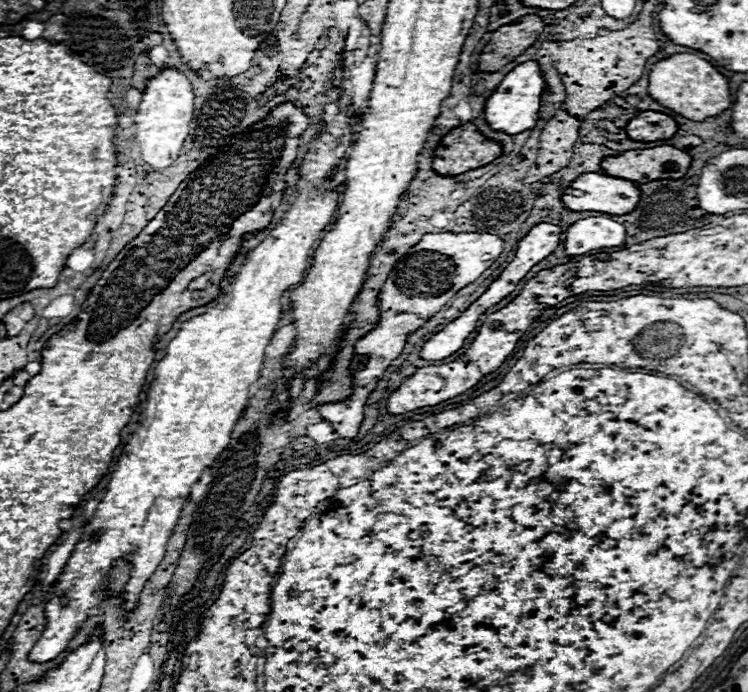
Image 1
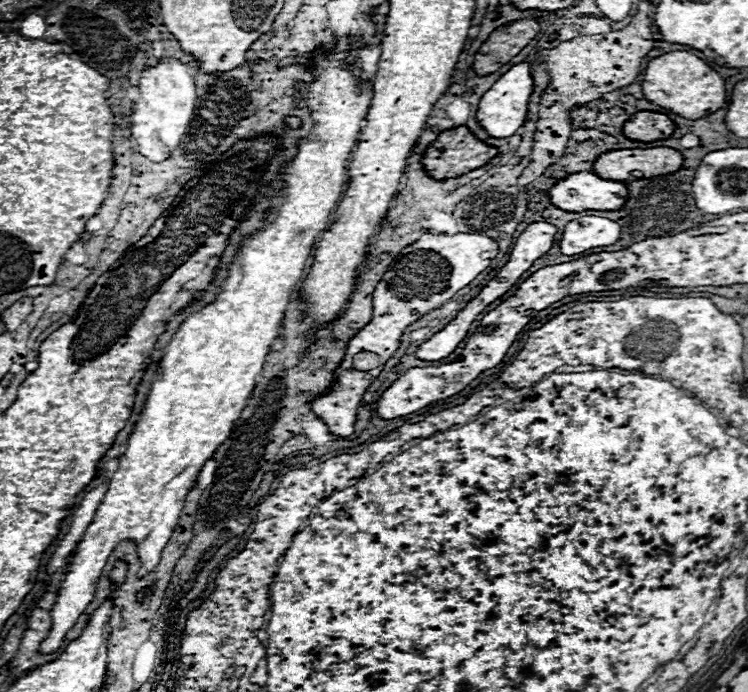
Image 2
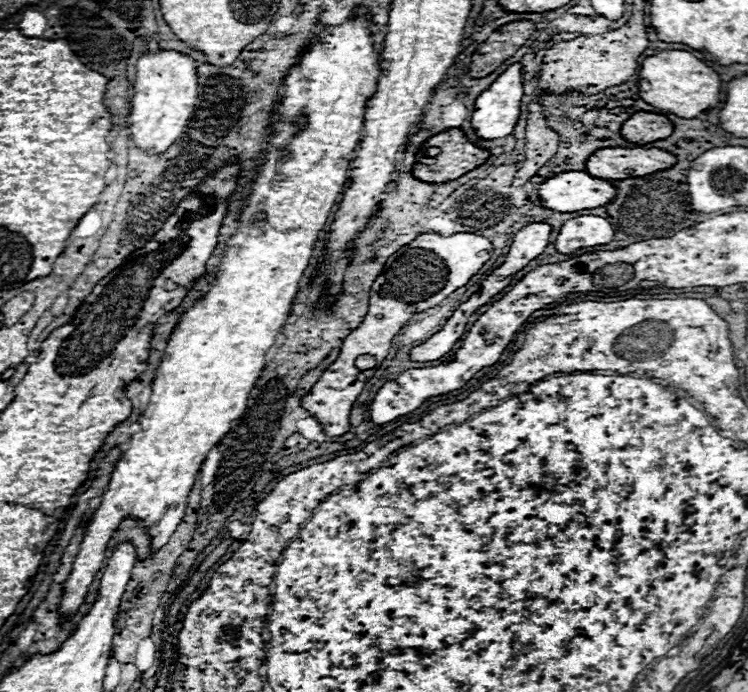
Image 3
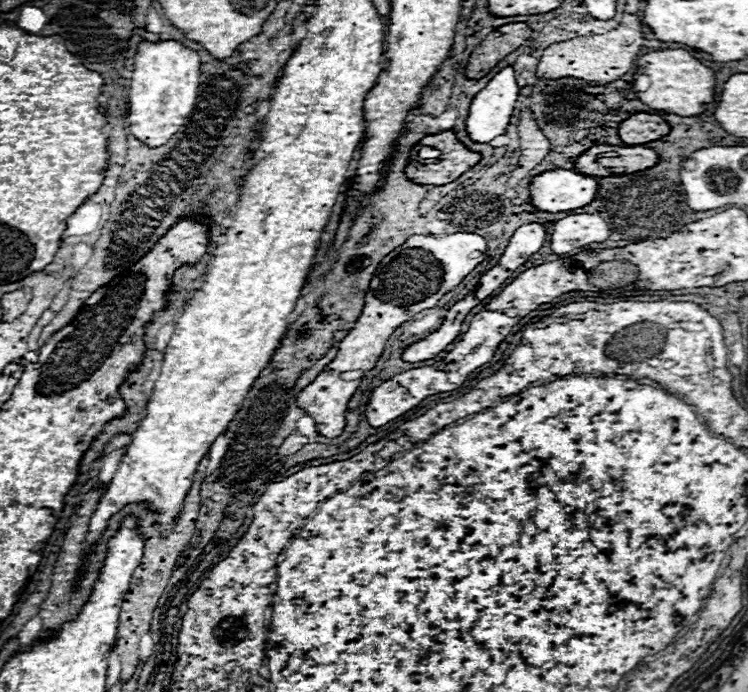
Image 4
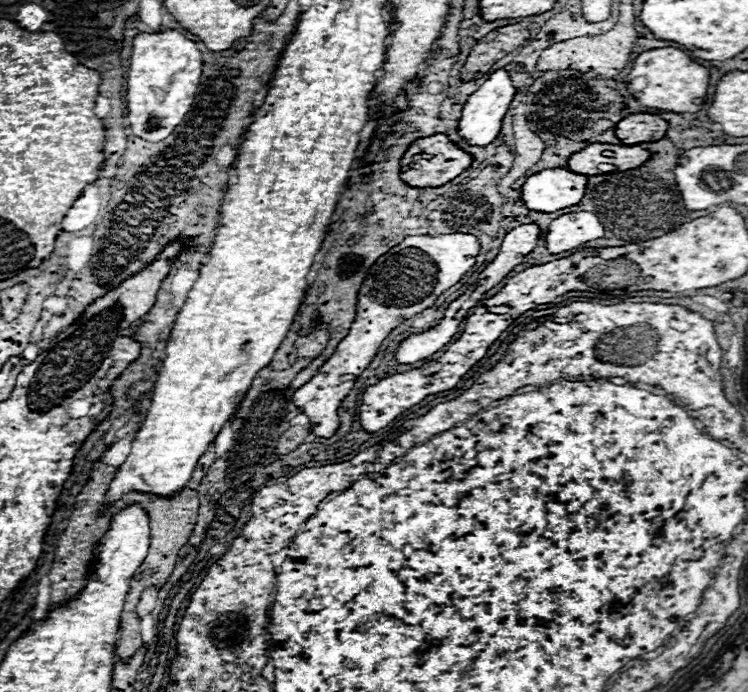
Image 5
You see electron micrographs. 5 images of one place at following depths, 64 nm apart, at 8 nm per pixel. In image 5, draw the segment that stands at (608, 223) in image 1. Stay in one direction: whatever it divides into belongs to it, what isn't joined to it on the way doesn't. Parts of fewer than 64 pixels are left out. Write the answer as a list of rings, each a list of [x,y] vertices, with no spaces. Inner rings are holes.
[[[572,212],[564,214],[548,226],[546,248],[552,254],[560,254],[582,246],[588,240],[598,240],[604,236],[604,226],[592,212]]]

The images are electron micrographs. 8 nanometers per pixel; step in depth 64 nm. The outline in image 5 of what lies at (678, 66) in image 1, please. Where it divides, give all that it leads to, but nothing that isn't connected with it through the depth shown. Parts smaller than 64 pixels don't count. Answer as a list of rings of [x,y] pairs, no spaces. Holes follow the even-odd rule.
[[[654,48],[640,52],[634,58],[634,66],[630,76],[644,76],[648,80],[648,86],[640,92],[632,92],[632,96],[642,102],[648,108],[658,110],[670,110],[670,112],[698,112],[708,90],[710,74],[704,66],[692,62],[682,50],[678,48]]]

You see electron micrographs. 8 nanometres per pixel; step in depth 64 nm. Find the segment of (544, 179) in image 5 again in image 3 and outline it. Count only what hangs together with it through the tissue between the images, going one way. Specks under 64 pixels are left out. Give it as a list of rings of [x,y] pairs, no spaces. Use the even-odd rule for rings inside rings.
[[[570,170],[570,172],[554,174],[552,178],[544,180],[538,190],[542,204],[554,212],[578,212],[578,210],[586,210],[586,208],[596,208],[596,206],[610,202],[614,198],[614,194],[616,194],[616,190],[606,180],[594,178],[584,170],[580,170],[580,172]]]

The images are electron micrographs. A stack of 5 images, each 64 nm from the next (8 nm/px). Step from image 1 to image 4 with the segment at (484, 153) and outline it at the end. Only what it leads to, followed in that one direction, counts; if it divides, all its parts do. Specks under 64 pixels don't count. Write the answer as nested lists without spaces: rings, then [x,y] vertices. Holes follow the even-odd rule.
[[[440,132],[422,138],[410,150],[410,158],[408,158],[408,166],[404,168],[404,174],[414,184],[442,186],[454,182],[460,174],[470,170],[478,160],[480,154],[470,152],[462,142],[458,142],[454,132]],[[424,146],[440,150],[440,156],[430,160],[418,160],[418,150]]]

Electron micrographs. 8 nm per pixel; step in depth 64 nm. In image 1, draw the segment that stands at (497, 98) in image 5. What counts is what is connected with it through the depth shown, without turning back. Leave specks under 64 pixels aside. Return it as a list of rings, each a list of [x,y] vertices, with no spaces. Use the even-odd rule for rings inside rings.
[[[534,60],[518,64],[512,72],[508,72],[498,88],[484,102],[484,118],[492,130],[500,130],[504,134],[518,134],[530,130],[538,120],[540,94],[544,92],[544,80],[540,76],[540,68]]]

